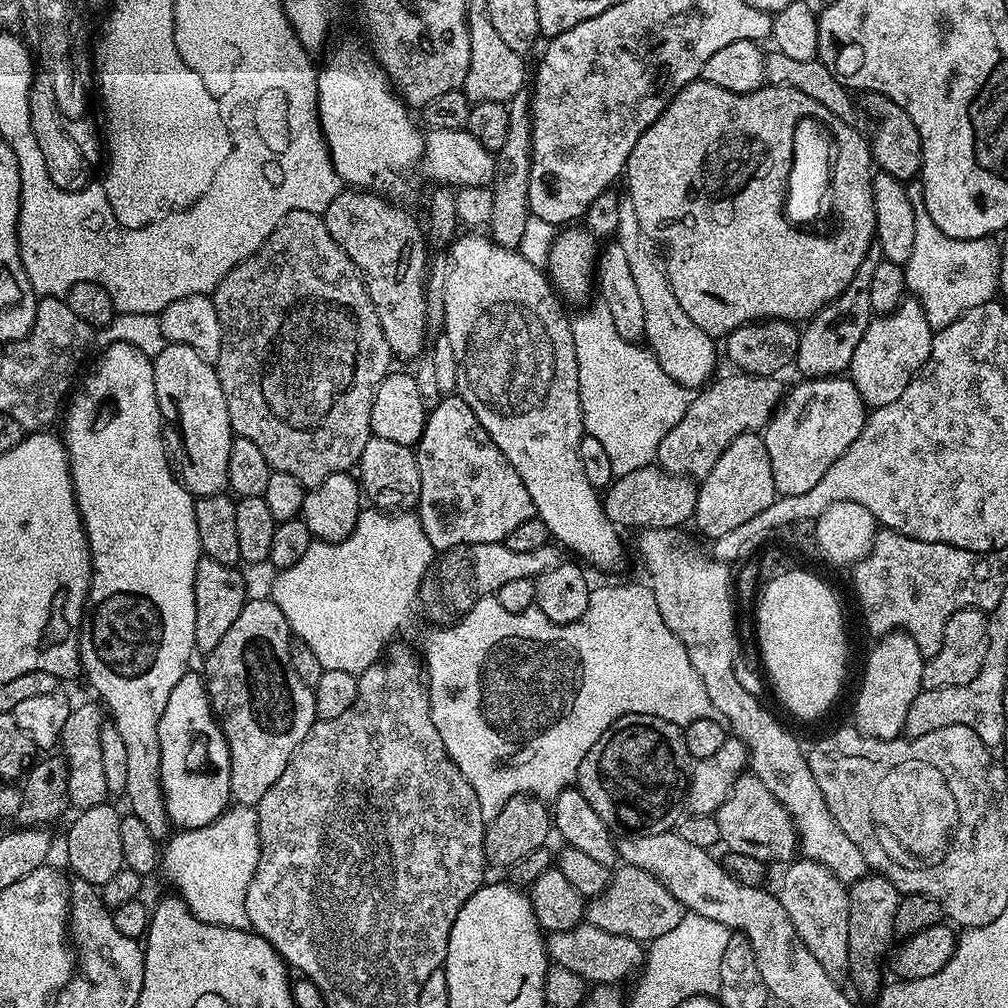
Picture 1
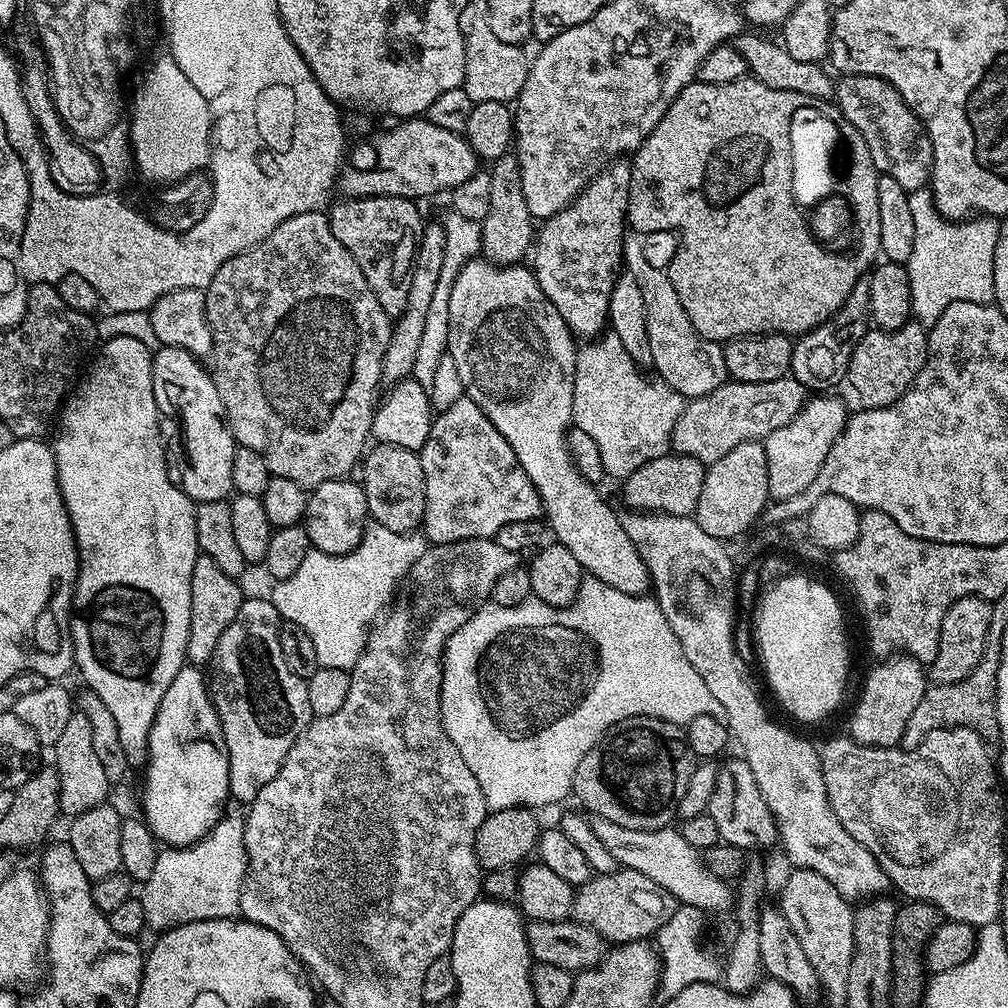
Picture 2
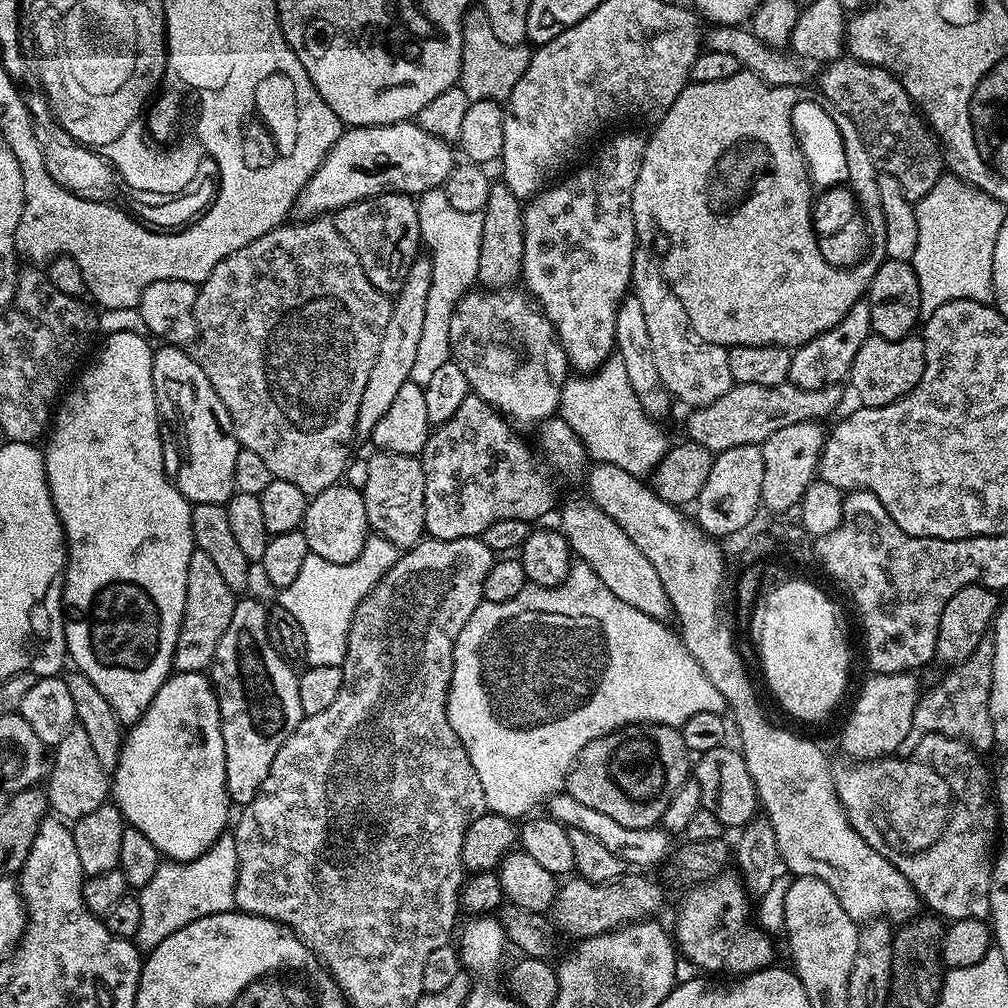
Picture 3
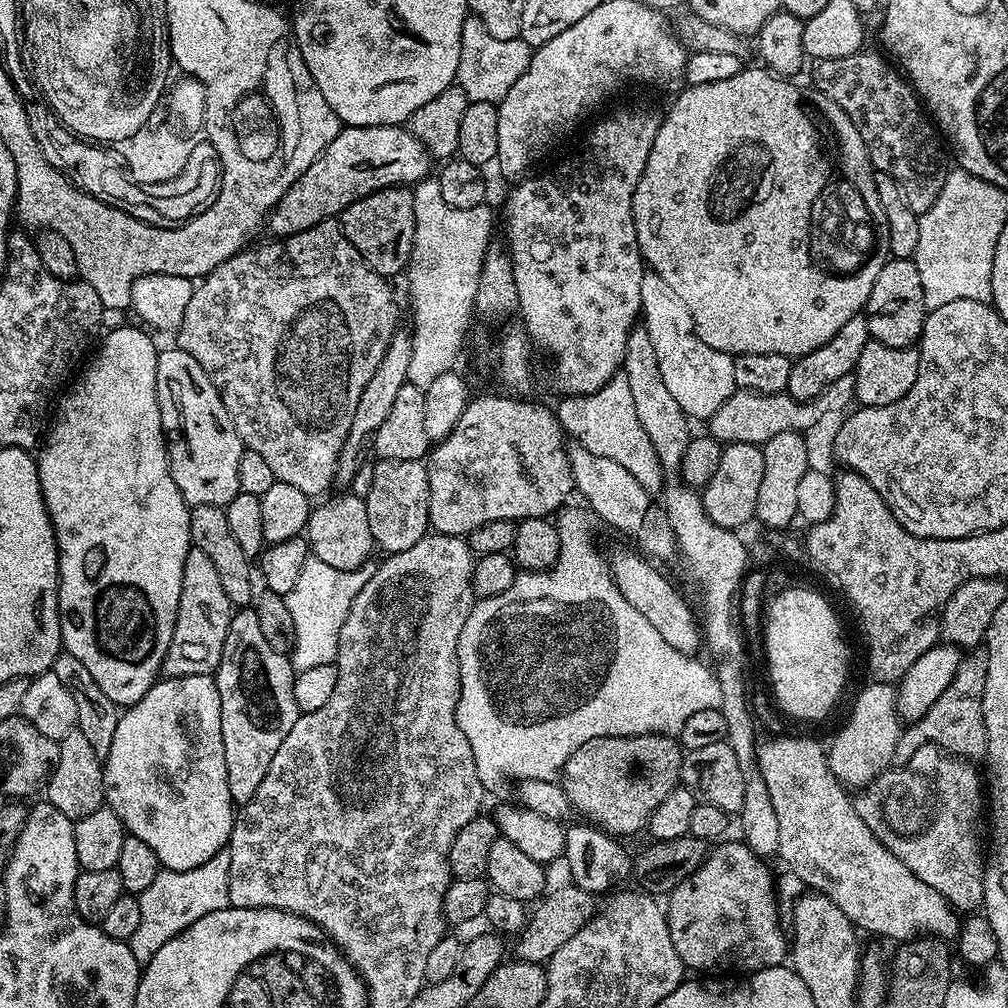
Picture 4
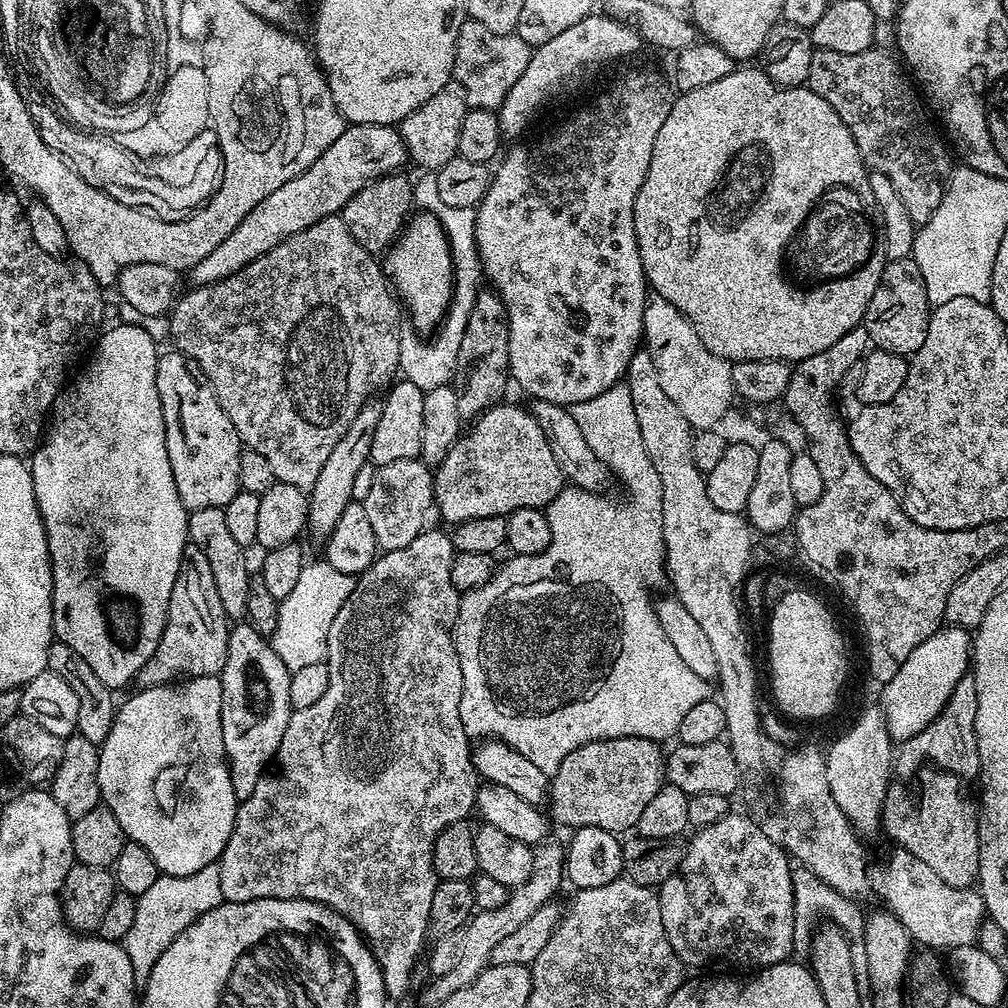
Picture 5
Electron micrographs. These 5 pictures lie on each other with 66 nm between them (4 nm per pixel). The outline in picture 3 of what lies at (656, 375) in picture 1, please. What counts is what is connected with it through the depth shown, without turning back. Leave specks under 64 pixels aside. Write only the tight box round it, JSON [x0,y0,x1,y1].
[558,354,670,478]

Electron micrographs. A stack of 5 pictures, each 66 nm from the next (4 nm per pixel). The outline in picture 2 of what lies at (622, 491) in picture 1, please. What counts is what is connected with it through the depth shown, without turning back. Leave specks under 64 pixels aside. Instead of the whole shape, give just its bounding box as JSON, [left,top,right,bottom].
[624,452,706,516]

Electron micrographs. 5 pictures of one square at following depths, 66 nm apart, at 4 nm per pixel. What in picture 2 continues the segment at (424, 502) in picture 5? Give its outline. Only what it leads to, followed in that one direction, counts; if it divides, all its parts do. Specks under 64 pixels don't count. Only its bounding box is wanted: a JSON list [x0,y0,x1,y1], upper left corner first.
[362,444,426,533]

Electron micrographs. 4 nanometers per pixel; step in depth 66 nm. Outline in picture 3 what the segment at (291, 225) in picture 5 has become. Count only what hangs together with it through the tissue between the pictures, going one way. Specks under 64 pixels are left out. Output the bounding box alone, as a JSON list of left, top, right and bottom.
[291,120,457,222]

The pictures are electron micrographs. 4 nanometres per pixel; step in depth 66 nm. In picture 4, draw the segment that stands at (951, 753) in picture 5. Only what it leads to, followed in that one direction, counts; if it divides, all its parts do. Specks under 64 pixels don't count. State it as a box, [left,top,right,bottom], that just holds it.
[893,650,988,766]

